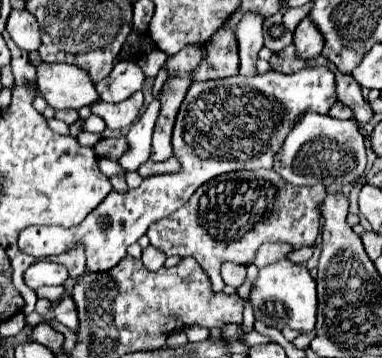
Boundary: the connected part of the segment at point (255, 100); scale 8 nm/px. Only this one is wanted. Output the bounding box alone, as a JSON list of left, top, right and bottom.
[19,67,337,271]

